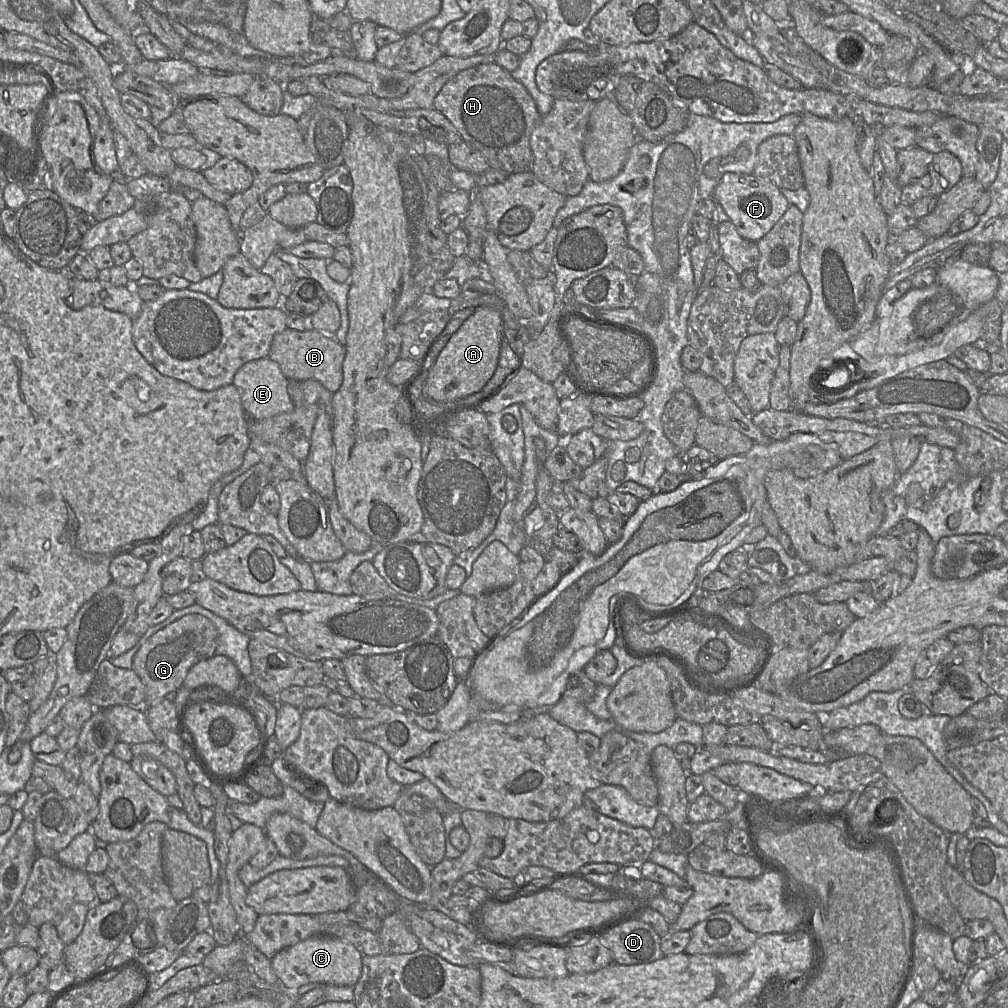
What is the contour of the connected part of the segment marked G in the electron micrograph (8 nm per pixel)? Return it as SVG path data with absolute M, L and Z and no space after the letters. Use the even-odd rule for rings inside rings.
M197 613L187 614L152 635L135 654L132 667L145 687L143 709L146 711L170 692L176 692L195 664L215 655L217 641L218 630L214 623Z

